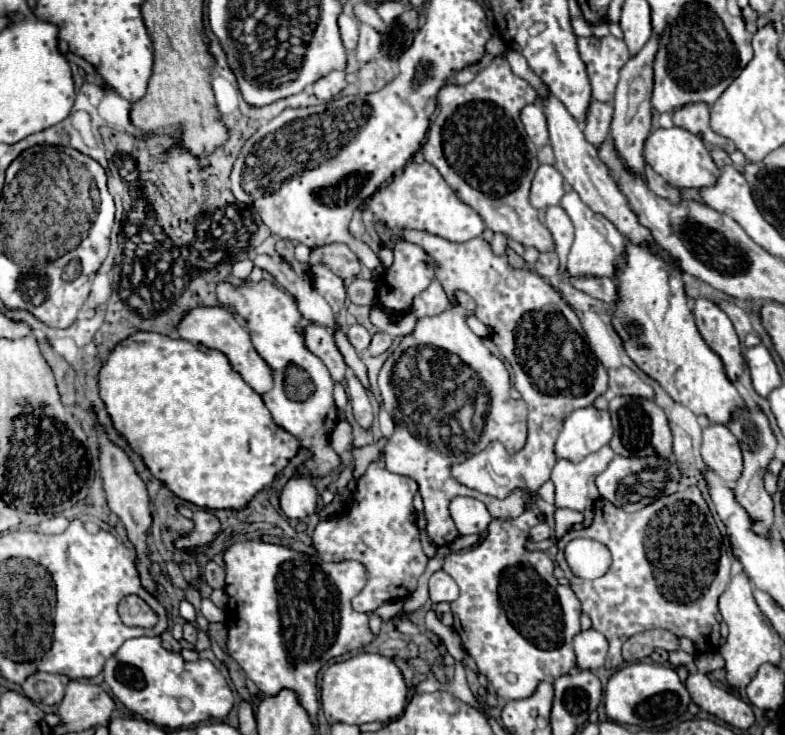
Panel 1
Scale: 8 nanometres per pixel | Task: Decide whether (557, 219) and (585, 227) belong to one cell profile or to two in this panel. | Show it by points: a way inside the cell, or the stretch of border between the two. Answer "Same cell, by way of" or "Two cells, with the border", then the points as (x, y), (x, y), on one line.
Two cells, with the border (560, 205), (570, 216), (570, 220), (572, 220), (575, 228), (575, 238), (563, 267)

